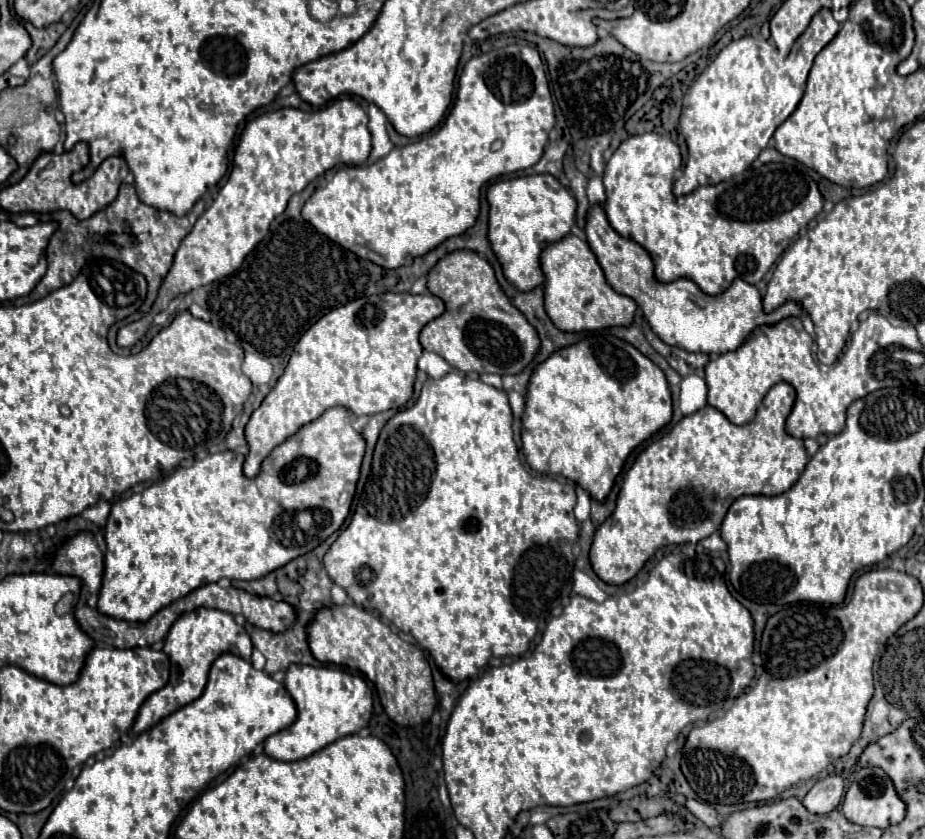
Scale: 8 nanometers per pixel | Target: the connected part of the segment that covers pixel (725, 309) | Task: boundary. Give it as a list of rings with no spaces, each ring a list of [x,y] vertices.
[[[600,205],[592,207],[588,215],[586,237],[612,289],[620,295],[634,299],[636,305],[642,307],[652,331],[672,347],[680,347],[696,353],[720,355],[720,353],[736,351],[752,333],[752,329],[758,325],[774,325],[792,316],[800,319],[808,317],[802,305],[796,301],[786,301],[772,313],[764,313],[760,291],[754,285],[744,283],[744,279],[736,279],[724,293],[714,297],[702,293],[700,287],[690,279],[676,279],[670,283],[656,281],[654,265],[648,251],[638,243],[634,243],[632,239],[620,237],[610,227],[606,213]]]

